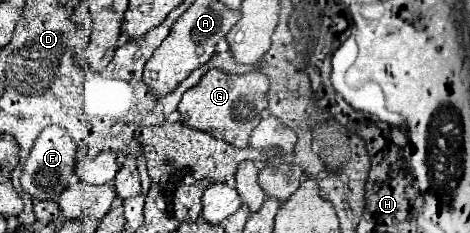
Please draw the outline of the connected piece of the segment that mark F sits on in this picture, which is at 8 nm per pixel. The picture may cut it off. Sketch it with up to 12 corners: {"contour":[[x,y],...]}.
{"contour":[[66,127],[38,135],[20,179],[34,201],[58,199],[76,171]]}

